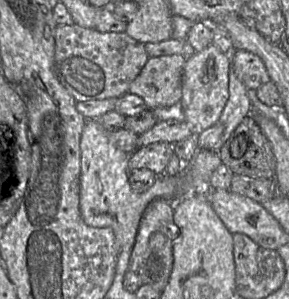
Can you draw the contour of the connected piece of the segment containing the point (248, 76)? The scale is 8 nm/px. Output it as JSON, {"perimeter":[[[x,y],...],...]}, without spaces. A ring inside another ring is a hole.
{"perimeter":[[[235,50],[230,57],[234,73],[249,90],[256,90],[270,81],[265,64],[258,55]]]}

